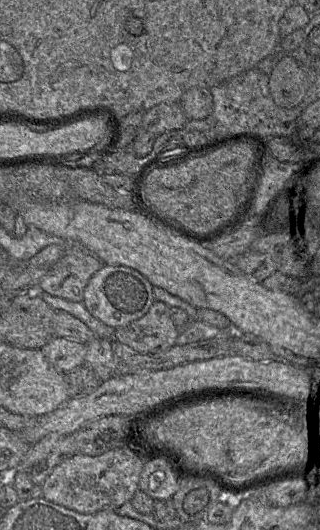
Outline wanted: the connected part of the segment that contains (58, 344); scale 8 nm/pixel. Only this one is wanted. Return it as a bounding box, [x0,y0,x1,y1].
[41,337,86,374]

